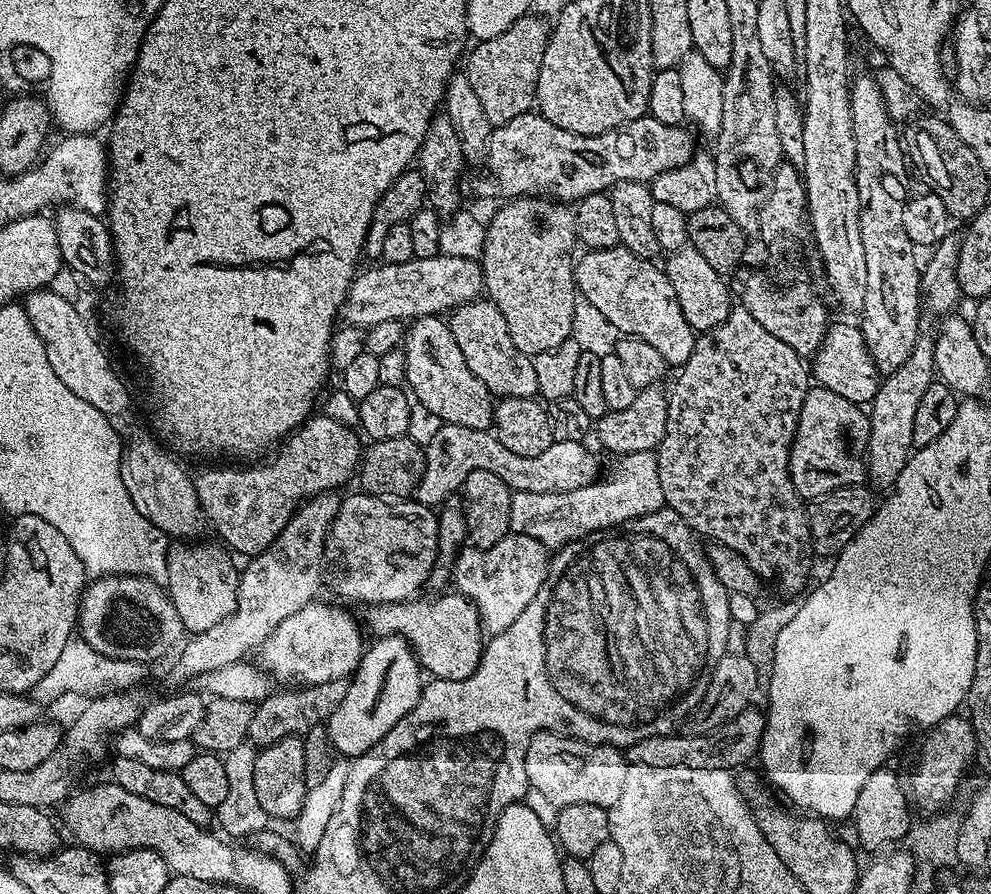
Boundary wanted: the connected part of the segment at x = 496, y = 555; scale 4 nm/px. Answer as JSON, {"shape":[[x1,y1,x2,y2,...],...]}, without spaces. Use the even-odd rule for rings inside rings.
{"shape":[[509,534,489,548,464,546,460,549,451,568,455,591,465,596,478,610,485,633,504,632,514,618,530,606,534,594,542,590,542,582,548,573,549,549,529,536]]}

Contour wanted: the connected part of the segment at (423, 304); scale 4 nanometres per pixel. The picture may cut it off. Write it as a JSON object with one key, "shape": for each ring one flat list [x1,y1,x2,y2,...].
{"shape":[[441,254,434,258,415,259,397,264,381,263,379,267,368,268,365,272,363,269,353,280,342,309,343,319,348,319,345,321,349,325,367,330,387,319,411,322,418,316,443,317,451,313,453,308,472,302,484,292,484,272,480,269,479,259,468,260,459,254]]}

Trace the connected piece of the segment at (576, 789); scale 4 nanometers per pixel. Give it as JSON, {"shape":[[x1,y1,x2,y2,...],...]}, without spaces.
{"shape":[[539,732,526,746,526,778,529,788,543,793,558,809,575,804,593,804,611,810,622,798,630,764,625,753,609,744,591,744,561,736,559,732]]}

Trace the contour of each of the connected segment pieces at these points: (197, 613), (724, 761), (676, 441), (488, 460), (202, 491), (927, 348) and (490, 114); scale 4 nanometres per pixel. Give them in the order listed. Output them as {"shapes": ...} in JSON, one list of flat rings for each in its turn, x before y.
{"shapes":[[[176,542,168,549,166,591,188,634,205,632,225,620,236,609,240,585,240,572,232,565,233,557,223,547,196,543]],[[749,706,719,727,705,731,705,736,651,736,627,749,629,761,639,761,651,768,664,766,686,766,690,770,740,770,748,759,755,757,760,750,766,716,756,706]],[[736,306,726,318,726,322,714,326,709,332,697,335,696,345,690,358,684,364,679,365,677,372,680,373,677,374,672,389,669,387,666,392,668,398,666,434,662,438,659,448,654,452,658,462,658,482,662,482,665,505,675,510,701,537,703,537,702,535,709,536,707,538,709,541,725,544,730,550,738,550,738,554,742,554,742,558,746,558,746,562,761,581,768,582,775,576,780,576,781,582,790,591,798,591,807,582,808,575,812,572,812,560,814,561,806,504,796,493,796,487,790,479,790,470,788,469,792,439,796,436,796,423,810,387,810,372,806,367,805,357,790,350,790,346,786,346,786,342,782,342,782,338,774,338,774,334,770,334,770,330,766,330,766,326,762,326,755,320,754,314,750,314,750,310]],[[441,423,439,427,440,429,429,438,424,448,424,473,414,493,414,499,418,504,443,505,453,495,451,492,457,493,461,489,466,474,474,470,490,470,490,474,498,474,498,478,502,478,502,482,506,482,513,492,534,494,576,490,600,480,602,476,599,458,587,448,587,443,579,440,553,440,550,447,542,450,542,454,526,458,522,454,513,454,510,450,506,450,506,446,502,446,502,442,498,442,498,438,491,431,470,430,470,426,445,423]],[[316,414,279,445,276,460,269,464,256,462,248,469,208,468,195,473,197,497,205,521,210,526,212,523,213,530,233,553,241,552,244,558,251,558,264,552,282,534,301,501,311,500,320,493,335,493,351,476,353,479,357,475,362,443,356,434,353,429,342,426,342,422]],[[921,338,916,341,916,349,893,372,887,373,880,381,880,389,872,399,868,421,870,422,870,442,866,457,866,476,871,487,888,490,893,487,902,474,902,466,906,466,908,457,914,449,914,413,918,411,918,402,922,402,922,394,937,379,936,363,932,357,933,341]],[[529,14,518,18,506,34,479,41,476,49,467,53,468,81,474,86,474,94,478,94,478,102,482,102,482,110,486,110,486,118,492,125,505,124,510,118,518,118,518,114,533,111,538,70,542,66,542,54,546,54,549,35,549,25,544,25,535,14]]]}

